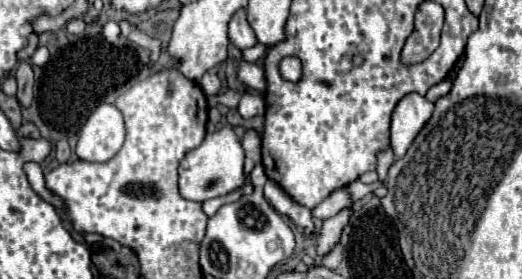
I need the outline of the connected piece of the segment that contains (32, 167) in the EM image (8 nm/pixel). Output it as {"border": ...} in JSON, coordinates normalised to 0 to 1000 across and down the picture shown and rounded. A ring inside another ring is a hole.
{"border":[[[52,584],[52,591],[48,591],[48,620],[52,620],[52,634],[56,634],[59,670],[67,677],[67,692],[71,692],[79,713],[86,713],[90,728],[98,728],[105,749],[121,749],[121,756],[128,749],[125,720],[121,720],[109,692],[102,692],[98,677],[90,677],[86,642],[82,642],[82,606],[79,606],[71,584]]]}

